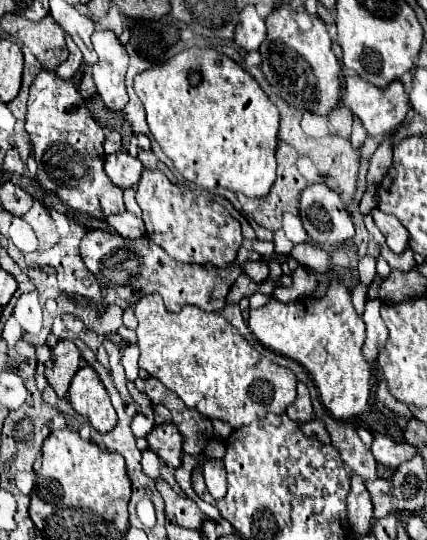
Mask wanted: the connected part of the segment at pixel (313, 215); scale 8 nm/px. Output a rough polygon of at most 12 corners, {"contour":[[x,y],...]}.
{"contour":[[326,183],[300,195],[300,219],[318,245],[354,237],[344,201]]}

